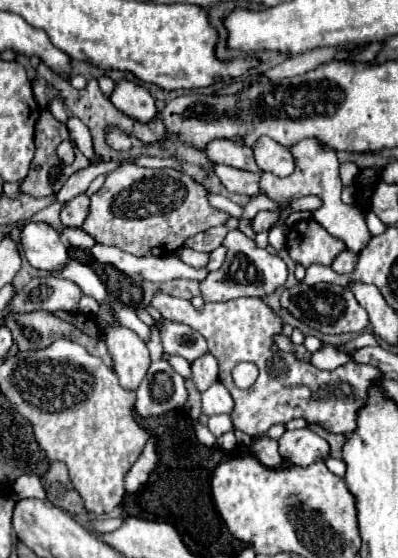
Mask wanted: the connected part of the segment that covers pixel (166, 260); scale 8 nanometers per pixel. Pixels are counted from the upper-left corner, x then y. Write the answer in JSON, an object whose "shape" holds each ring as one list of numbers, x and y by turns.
{"shape":[[95,245,91,249,91,253,99,263,111,263,127,275,139,275,147,281,153,281,153,283,161,285,161,283,165,283,169,279,177,279,177,277,201,281,209,271,221,267,221,263,225,259,225,253,227,253,227,247,225,245,217,247,211,253,209,265,205,269,193,269,193,267,185,265,183,261,179,261,173,255,167,255,167,257,127,255,125,251,119,251,119,247,111,247,111,245]]}

